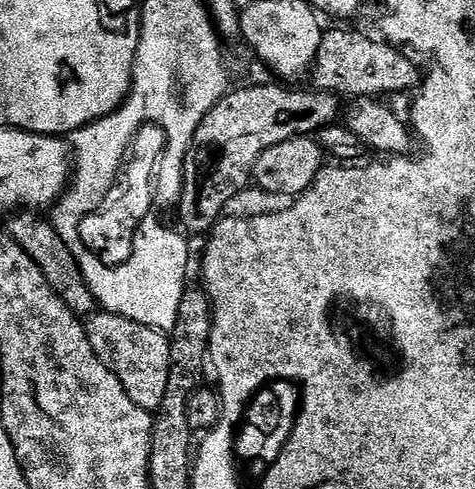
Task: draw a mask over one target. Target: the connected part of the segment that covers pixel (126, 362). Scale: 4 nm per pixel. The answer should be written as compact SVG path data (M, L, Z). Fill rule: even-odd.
M108 312L88 315L83 325L95 356L99 356L101 363L113 371L119 384L123 384L127 396L131 396L139 408L157 411L165 398L169 374L173 370L170 335L143 324L135 324L135 320L127 320L127 316Z

